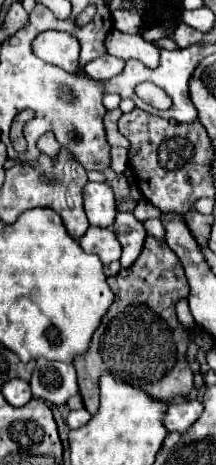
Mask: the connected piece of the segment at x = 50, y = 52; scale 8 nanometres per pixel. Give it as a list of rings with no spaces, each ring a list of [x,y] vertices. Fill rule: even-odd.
[[[46,30],[34,38],[32,48],[40,60],[54,64],[54,66],[60,66],[66,72],[76,72],[76,68],[78,68],[80,44],[68,32]]]

